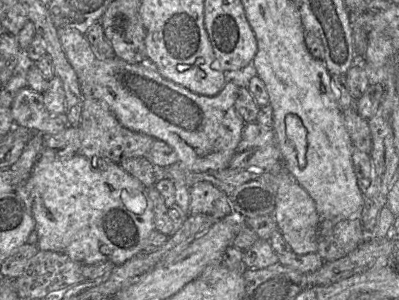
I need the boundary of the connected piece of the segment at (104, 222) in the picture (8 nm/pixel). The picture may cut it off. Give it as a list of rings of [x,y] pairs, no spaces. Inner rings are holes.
[[[77,153],[66,159],[38,157],[25,185],[31,198],[39,250],[65,254],[83,265],[105,261],[121,265],[141,252],[144,241],[155,230],[148,189],[109,160],[91,160]]]

